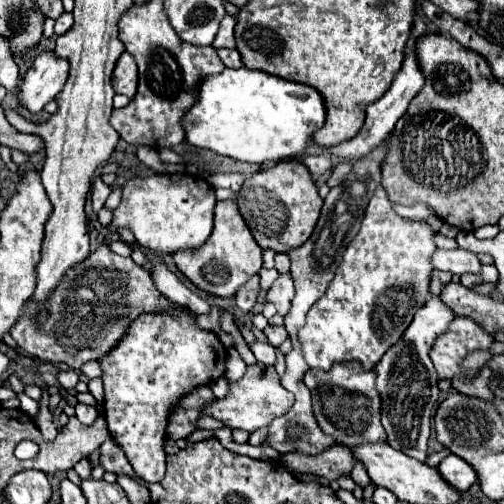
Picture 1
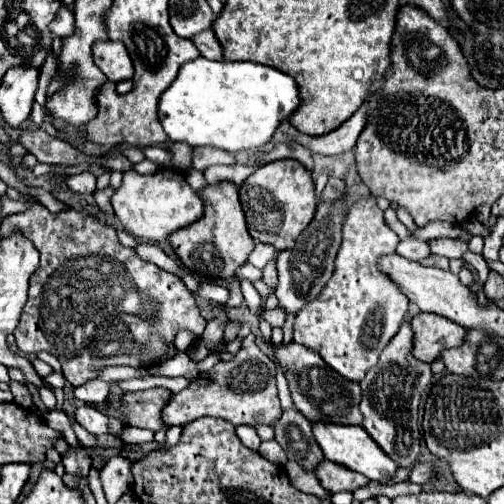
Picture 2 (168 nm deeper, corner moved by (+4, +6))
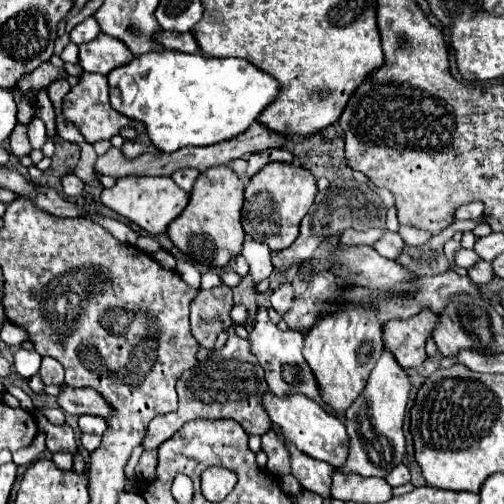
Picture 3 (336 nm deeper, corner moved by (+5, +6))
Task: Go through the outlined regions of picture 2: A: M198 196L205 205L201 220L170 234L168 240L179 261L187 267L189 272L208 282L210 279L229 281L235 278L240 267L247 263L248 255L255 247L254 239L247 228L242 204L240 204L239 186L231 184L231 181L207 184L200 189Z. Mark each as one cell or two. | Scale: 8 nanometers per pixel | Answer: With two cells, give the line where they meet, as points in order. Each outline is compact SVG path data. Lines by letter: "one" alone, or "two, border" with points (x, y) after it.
A: one

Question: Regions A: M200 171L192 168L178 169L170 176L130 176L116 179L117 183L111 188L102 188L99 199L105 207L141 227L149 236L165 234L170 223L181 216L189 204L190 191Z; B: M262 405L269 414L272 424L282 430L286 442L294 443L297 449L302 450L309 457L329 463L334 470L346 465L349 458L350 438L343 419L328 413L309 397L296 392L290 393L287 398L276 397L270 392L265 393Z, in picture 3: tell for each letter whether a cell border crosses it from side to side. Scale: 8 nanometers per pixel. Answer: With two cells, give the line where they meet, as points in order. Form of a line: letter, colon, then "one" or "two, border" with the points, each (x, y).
A: two, border (170, 176), (181, 188), (189, 193)
B: one

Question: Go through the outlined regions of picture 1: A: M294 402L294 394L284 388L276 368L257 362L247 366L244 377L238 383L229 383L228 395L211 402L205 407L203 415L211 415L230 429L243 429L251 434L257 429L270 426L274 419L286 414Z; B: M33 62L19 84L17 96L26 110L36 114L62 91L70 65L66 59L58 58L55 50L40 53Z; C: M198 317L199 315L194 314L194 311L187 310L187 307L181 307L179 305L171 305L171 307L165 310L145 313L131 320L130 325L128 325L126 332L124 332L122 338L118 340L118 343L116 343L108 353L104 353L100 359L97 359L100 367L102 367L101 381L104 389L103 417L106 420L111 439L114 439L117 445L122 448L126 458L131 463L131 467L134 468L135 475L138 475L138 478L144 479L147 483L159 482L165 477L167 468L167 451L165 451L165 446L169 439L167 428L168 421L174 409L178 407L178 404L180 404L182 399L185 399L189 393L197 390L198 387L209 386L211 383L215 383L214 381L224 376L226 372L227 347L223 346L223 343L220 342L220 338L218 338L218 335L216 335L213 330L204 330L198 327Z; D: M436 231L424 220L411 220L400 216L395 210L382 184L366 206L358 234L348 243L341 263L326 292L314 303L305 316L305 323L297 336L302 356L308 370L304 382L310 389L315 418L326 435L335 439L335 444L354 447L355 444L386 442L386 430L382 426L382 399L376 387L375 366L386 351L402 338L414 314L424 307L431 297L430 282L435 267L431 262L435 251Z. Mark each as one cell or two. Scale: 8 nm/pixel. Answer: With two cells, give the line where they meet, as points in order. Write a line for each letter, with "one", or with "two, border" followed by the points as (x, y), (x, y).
A: one
B: one
C: one
D: two, border (309, 368), (325, 370), (337, 362), (355, 359), (365, 368), (374, 368)

